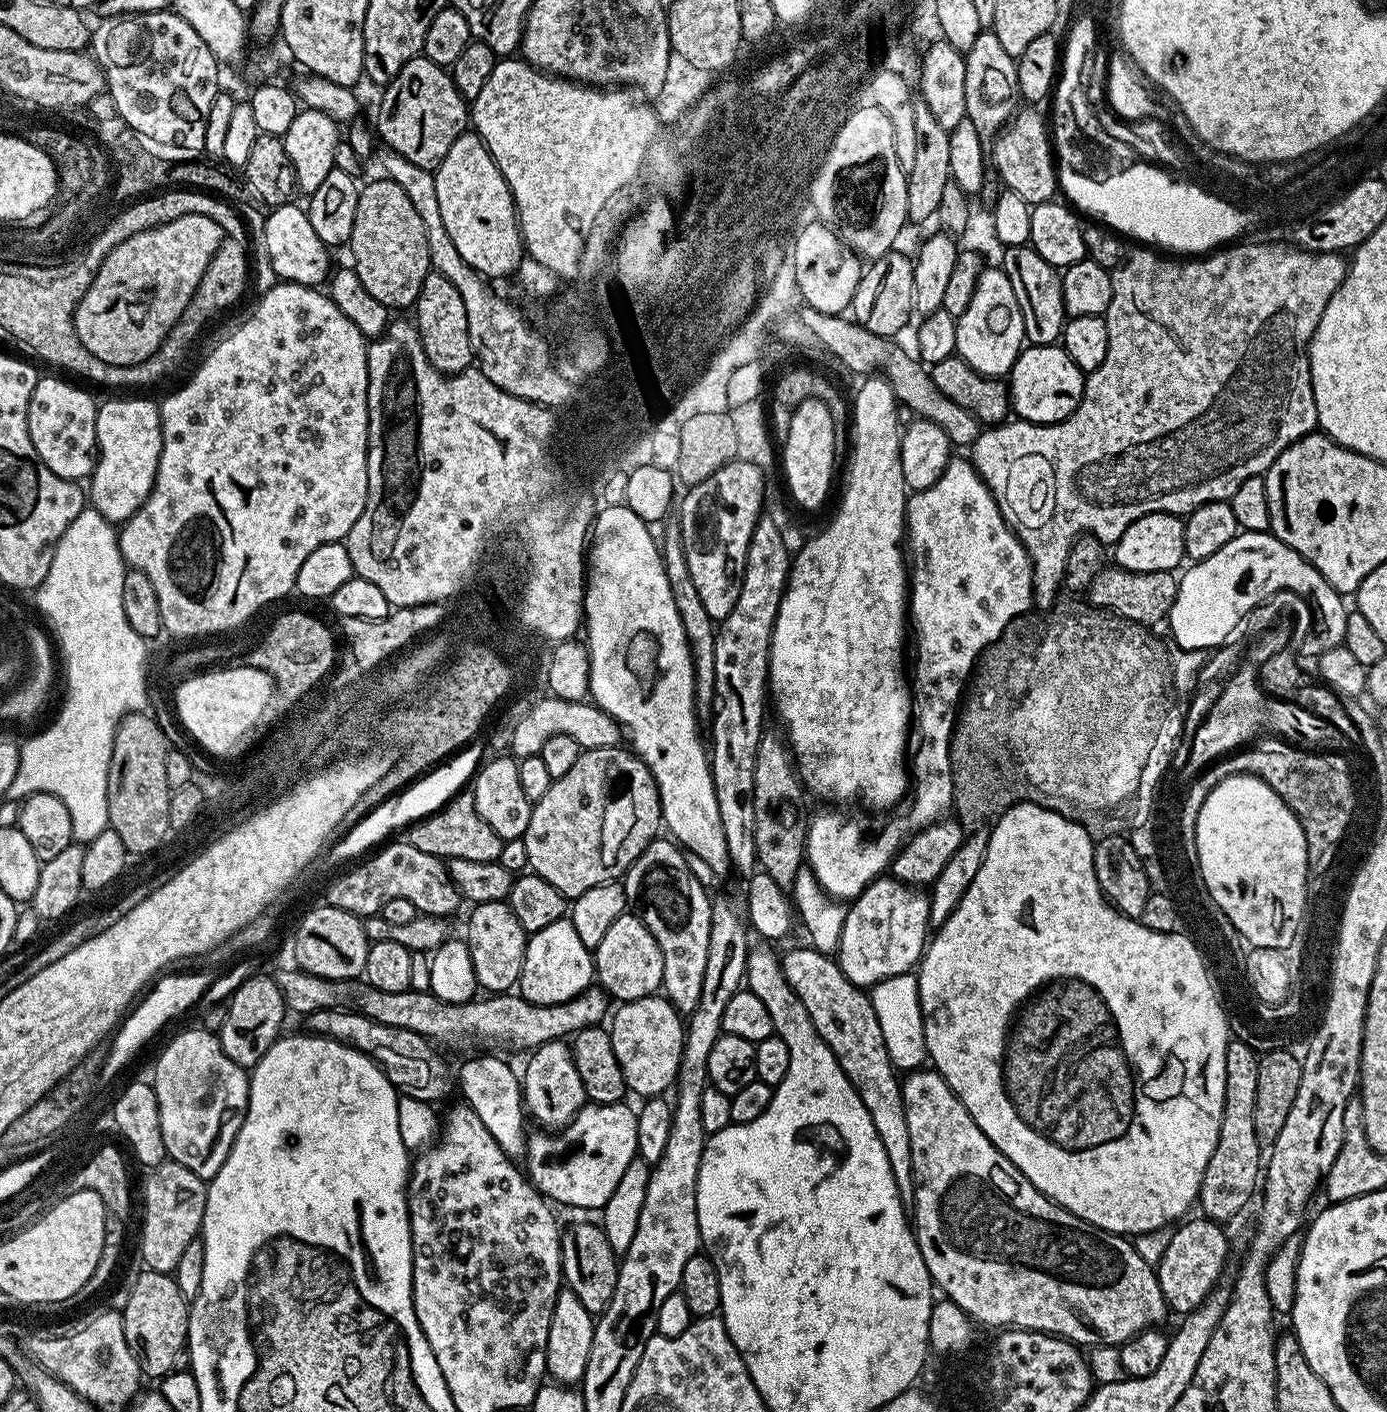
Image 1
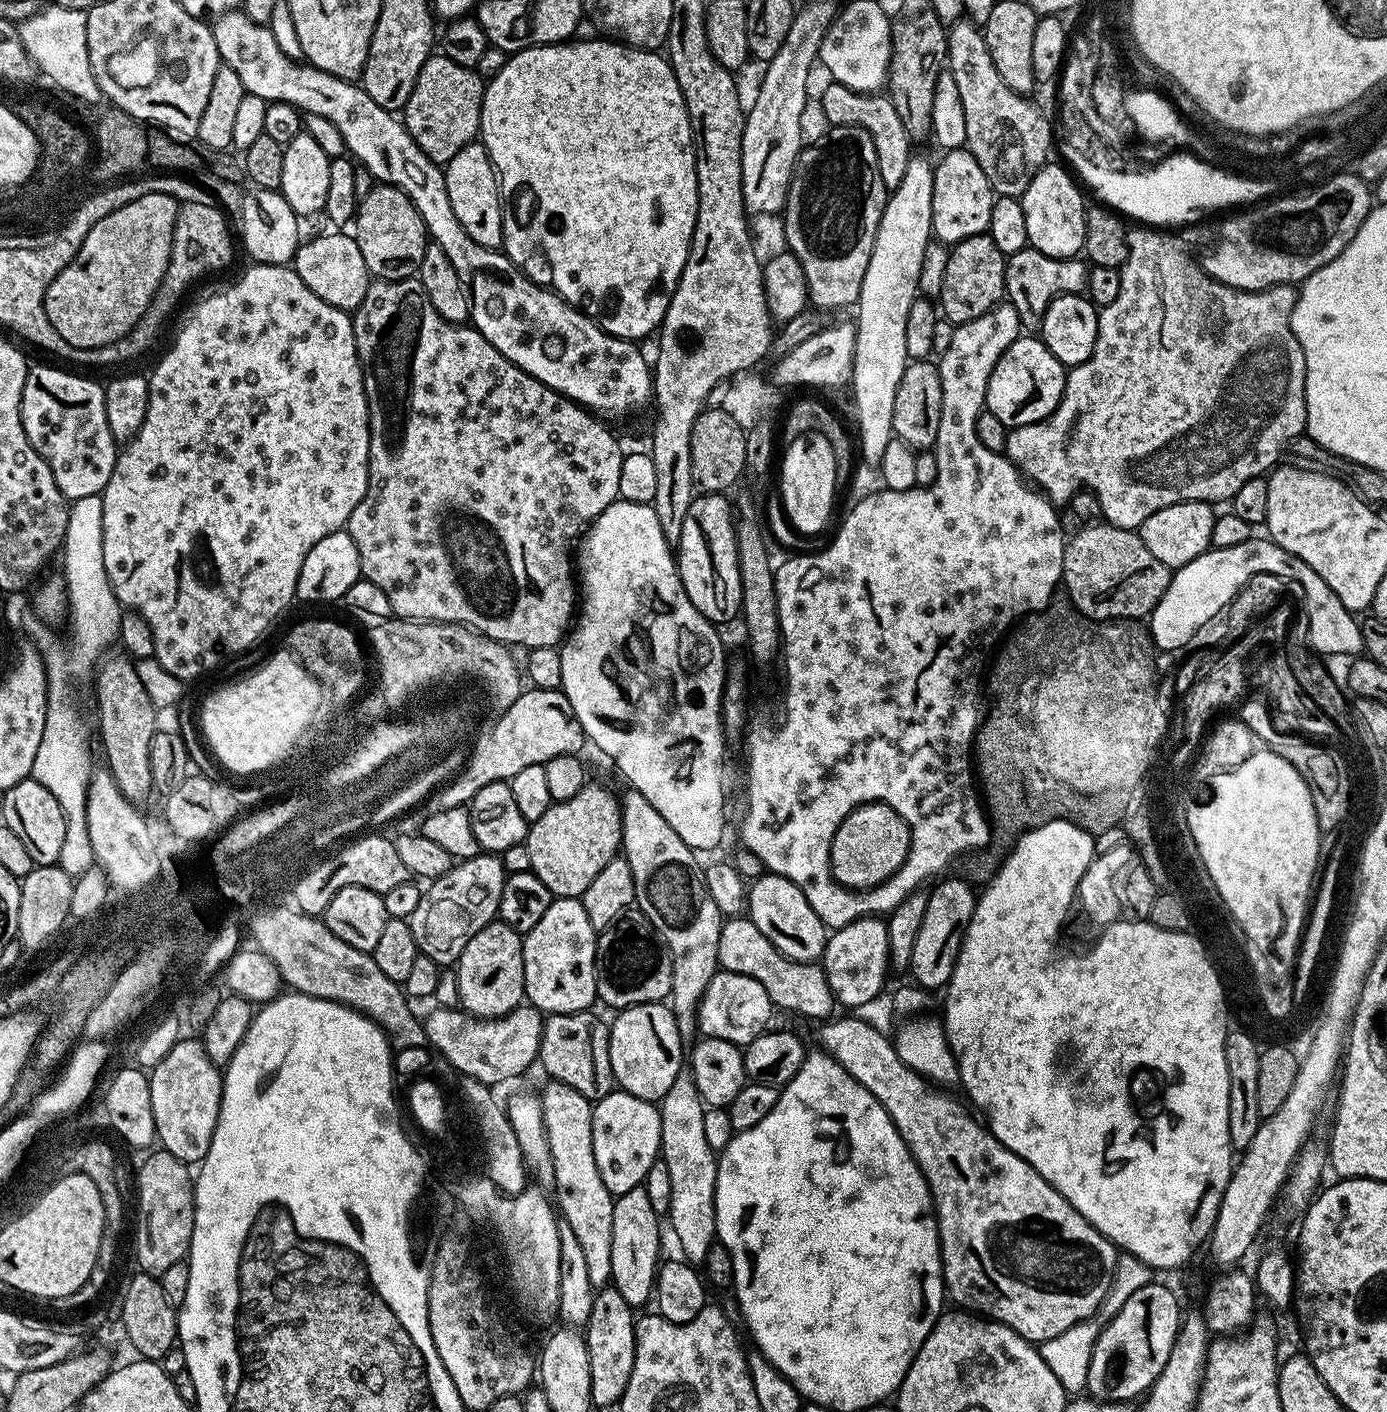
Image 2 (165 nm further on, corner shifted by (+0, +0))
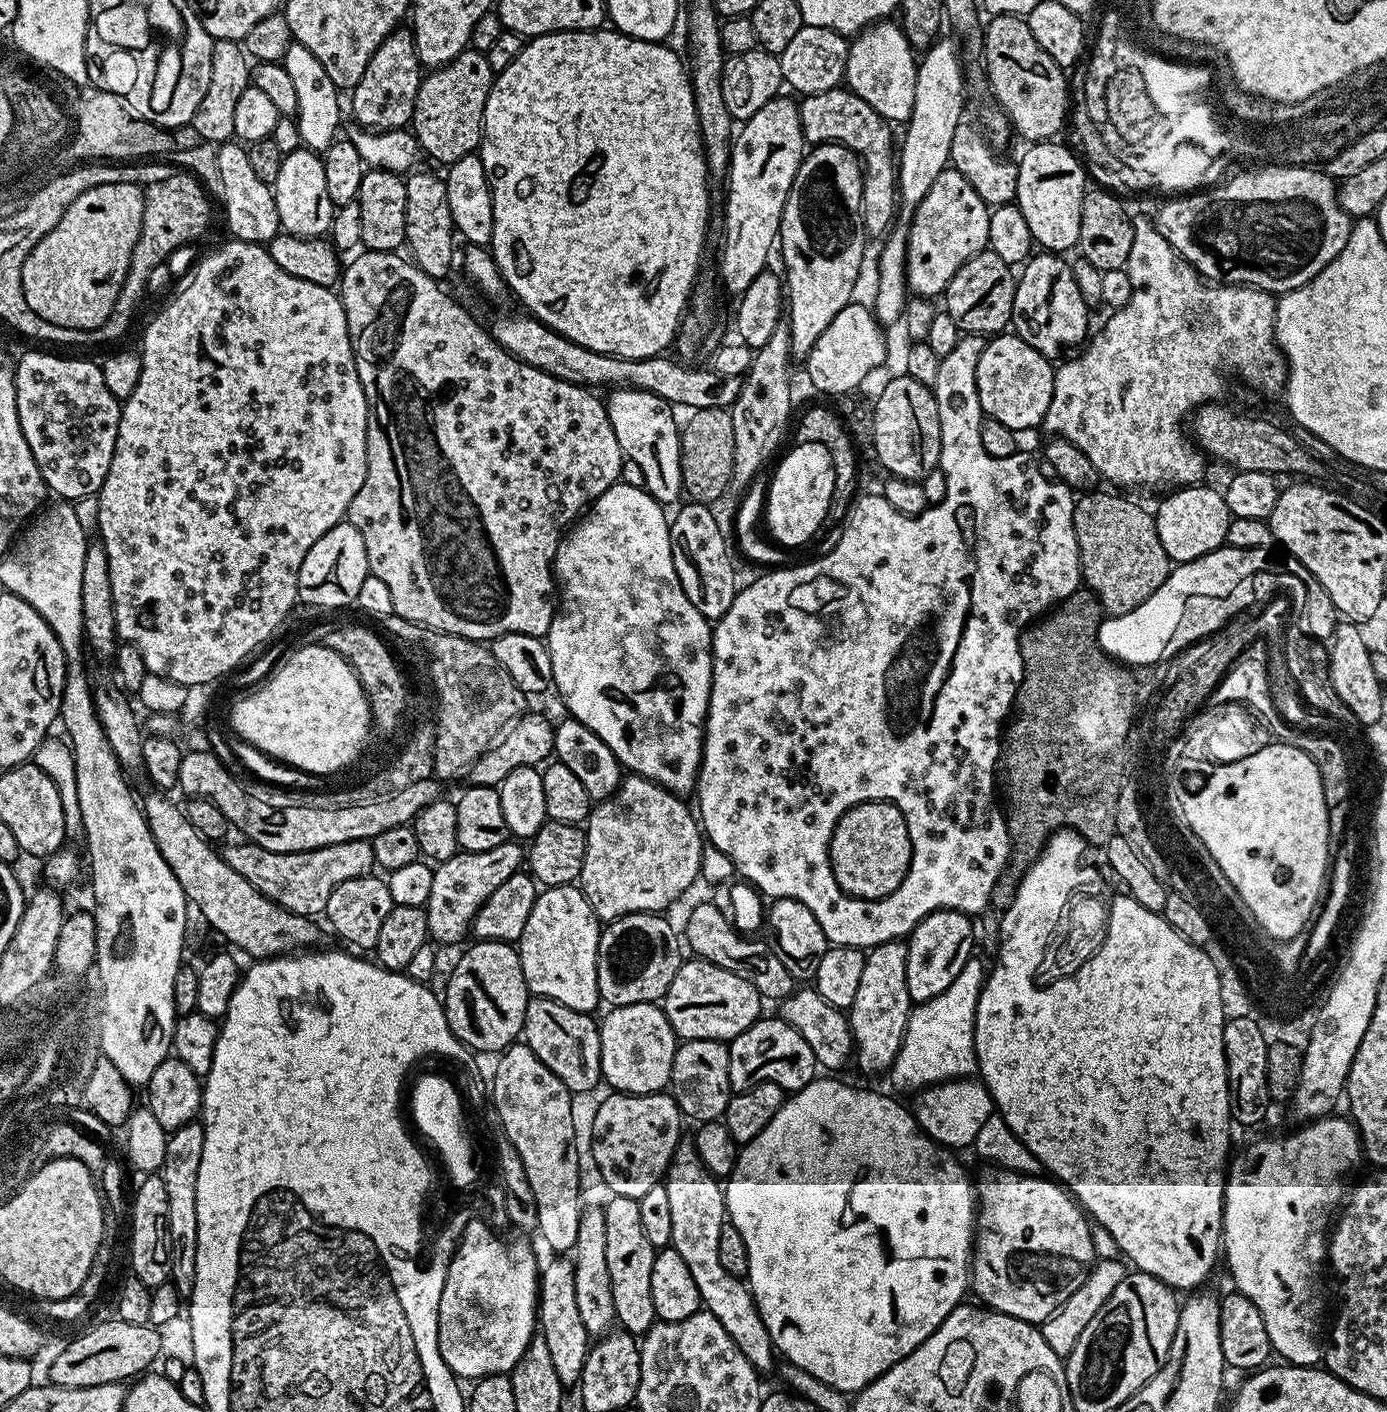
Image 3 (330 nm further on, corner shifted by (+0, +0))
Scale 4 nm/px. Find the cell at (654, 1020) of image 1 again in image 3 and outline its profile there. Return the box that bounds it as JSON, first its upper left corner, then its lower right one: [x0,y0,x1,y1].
[599,1004,678,1096]

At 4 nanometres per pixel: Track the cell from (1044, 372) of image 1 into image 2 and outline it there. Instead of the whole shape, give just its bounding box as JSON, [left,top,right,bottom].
[984,334,1066,430]

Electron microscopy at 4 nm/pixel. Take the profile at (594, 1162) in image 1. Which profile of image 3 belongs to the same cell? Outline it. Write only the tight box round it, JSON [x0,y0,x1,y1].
[592,1092,682,1200]

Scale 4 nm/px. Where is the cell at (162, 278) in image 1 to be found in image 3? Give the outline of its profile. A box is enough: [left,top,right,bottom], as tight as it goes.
[22,184,144,332]

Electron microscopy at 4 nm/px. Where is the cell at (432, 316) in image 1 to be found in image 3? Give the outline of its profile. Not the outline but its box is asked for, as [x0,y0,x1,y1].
[406,172,457,282]

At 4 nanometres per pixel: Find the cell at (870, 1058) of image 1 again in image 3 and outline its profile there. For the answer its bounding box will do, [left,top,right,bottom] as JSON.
[682,903,794,1001]

